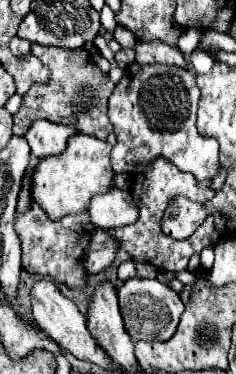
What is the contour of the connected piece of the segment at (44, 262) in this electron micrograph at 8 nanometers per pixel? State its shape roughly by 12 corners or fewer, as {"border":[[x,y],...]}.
{"border":[[88,212],[16,218],[22,268],[84,290]]}

